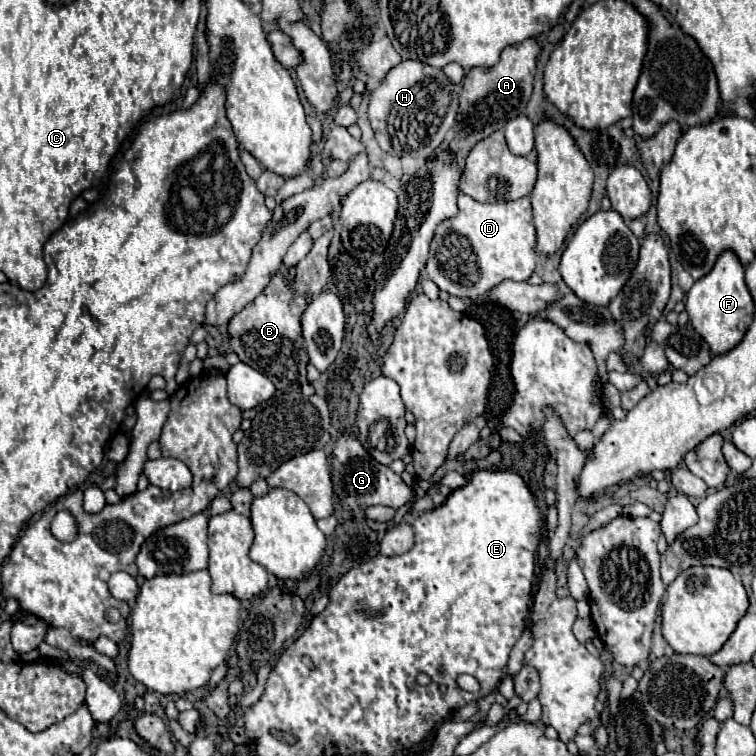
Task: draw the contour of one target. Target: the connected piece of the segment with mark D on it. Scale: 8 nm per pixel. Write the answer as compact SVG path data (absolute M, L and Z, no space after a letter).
M460 192L458 214L438 224L424 270L440 290L458 298L476 298L504 280L528 280L536 264L536 230L528 196L512 202L482 204Z

